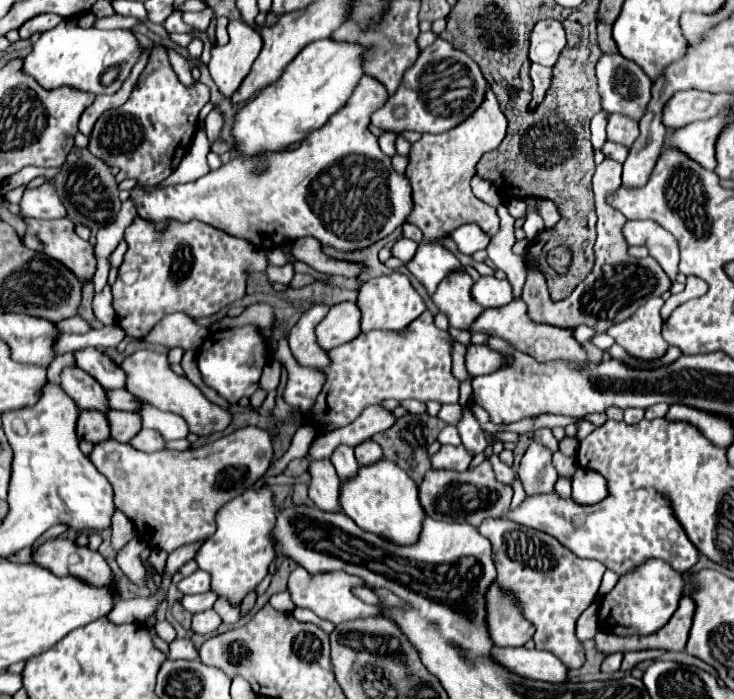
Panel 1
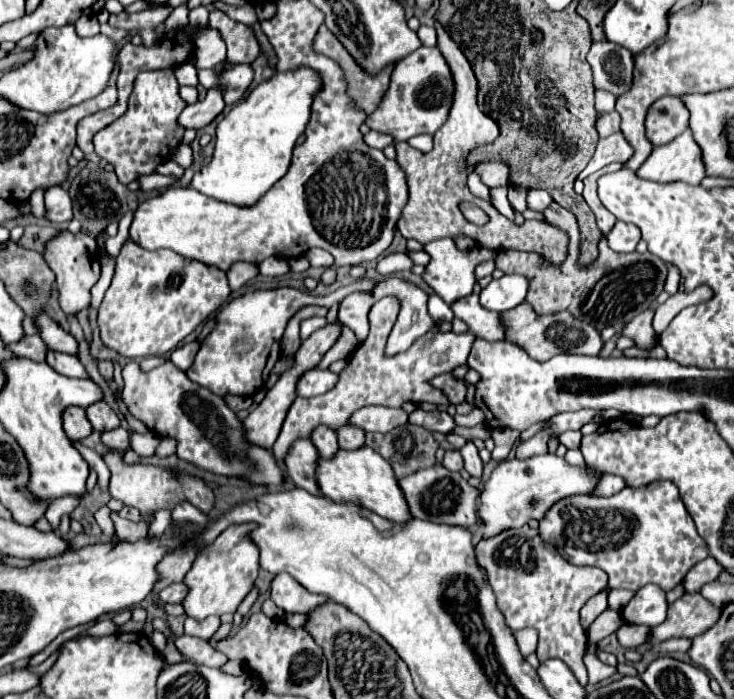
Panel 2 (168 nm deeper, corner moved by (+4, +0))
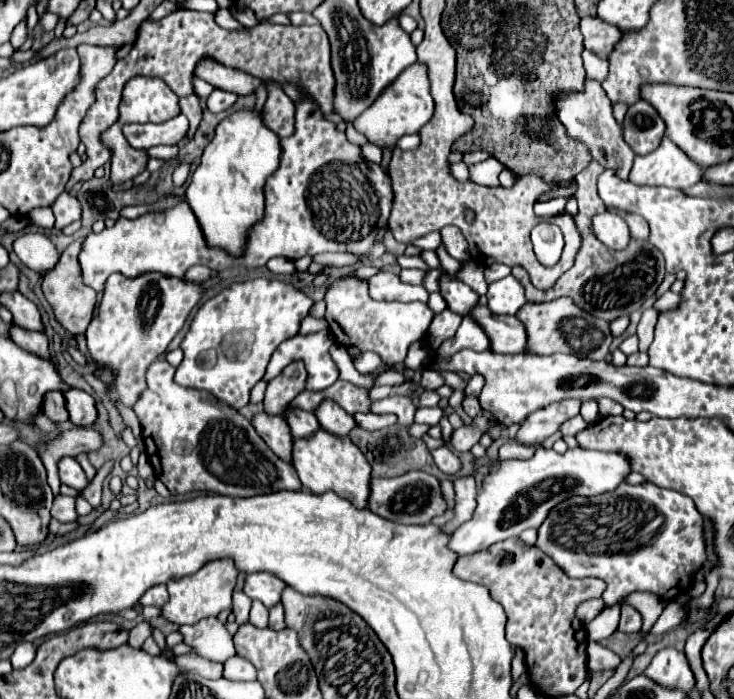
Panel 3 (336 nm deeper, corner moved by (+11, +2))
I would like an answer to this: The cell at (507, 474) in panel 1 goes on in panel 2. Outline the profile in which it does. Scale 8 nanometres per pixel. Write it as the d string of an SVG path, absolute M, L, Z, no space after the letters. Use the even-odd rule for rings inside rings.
M542 454L528 460L518 458L502 460L486 480L484 490L480 494L482 504L478 514L484 522L484 530L480 536L494 536L506 528L520 528L530 518L540 520L546 514L546 510L560 498L572 494L588 494L594 488L596 474L598 470L588 466L582 468L568 466L564 458L558 458L556 454Z

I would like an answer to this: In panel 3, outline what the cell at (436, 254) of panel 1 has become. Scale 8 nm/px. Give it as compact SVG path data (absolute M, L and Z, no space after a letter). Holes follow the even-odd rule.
M447 274L441 278L441 296L449 304L449 310L453 310L459 316L469 316L471 310L479 302L477 292L473 292L467 284L463 284L457 278L451 278Z

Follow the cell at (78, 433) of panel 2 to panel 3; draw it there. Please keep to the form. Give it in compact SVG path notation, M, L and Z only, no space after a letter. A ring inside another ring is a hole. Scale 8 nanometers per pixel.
M53 390L45 394L45 400L41 404L41 414L45 414L53 422L65 422L67 420L67 410L65 410L65 398L61 392Z

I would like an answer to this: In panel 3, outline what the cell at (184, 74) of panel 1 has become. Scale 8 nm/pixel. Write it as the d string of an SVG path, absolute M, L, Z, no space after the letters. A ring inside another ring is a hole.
M187 96L187 98L181 98L181 100L179 100L179 104L181 104L183 114L185 114L189 120L190 126L187 138L190 140L200 124L203 110L201 104L199 104L199 98L197 98L197 96Z

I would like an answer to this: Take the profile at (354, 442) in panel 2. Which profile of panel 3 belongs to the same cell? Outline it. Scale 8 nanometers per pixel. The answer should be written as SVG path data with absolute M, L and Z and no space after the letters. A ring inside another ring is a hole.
M325 398L317 410L315 410L315 416L321 424L321 428L325 428L327 432L331 434L337 434L337 436L347 436L353 426L355 426L355 420L351 414L347 414L337 402Z

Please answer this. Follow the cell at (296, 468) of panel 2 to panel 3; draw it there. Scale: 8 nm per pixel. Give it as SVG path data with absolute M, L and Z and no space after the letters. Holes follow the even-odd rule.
M259 412L251 418L253 428L261 438L267 442L267 446L285 462L291 462L291 452L293 452L293 436L289 432L287 422L279 414L267 414Z

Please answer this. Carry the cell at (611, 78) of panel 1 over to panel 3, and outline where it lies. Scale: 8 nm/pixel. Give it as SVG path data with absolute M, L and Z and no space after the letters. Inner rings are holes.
M585 16L581 18L581 34L585 38L585 48L603 58L609 58L613 44L619 42L623 32L613 24L605 24L605 20L601 20L599 16Z

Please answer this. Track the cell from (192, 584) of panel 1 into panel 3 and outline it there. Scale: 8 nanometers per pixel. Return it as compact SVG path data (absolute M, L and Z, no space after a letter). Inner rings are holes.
M153 586L153 588L149 588L143 594L143 598L139 602L143 606L157 606L157 608L161 608L165 604L165 600L167 600L167 588L165 586Z

